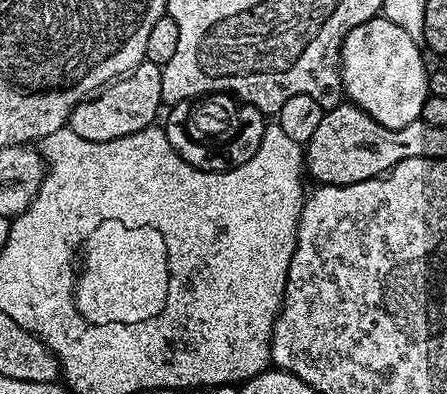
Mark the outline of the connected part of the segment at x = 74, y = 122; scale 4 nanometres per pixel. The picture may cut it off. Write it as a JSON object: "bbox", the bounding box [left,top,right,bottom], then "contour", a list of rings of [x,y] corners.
{"bbox":[68,61,163,141],"contour":[[[144,61],[121,79],[106,84],[93,97],[81,99],[72,109],[68,126],[84,141],[116,141],[116,137],[128,137],[128,133],[140,133],[140,129],[151,126],[163,107],[162,68]]]}

